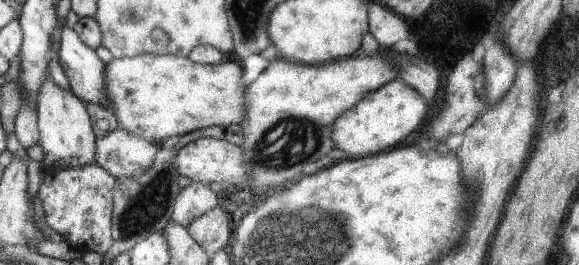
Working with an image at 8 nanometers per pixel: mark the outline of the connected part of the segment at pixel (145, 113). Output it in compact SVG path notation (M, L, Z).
M147 52L133 57L115 58L106 63L104 69L104 97L108 99L106 106L118 119L119 129L160 145L171 143L198 129L219 125L224 128L234 127L246 117L245 89L242 89L240 83L242 71L238 63L228 58L221 63L206 66L194 63L188 57L173 54L154 55Z

